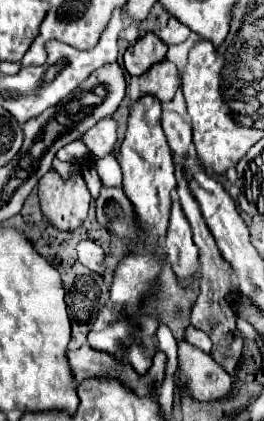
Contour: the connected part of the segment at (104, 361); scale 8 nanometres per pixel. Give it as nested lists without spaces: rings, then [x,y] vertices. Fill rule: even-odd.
[[[87,344],[75,352],[67,352],[67,360],[69,360],[71,374],[77,384],[91,376],[113,376],[113,378],[121,378],[129,388],[133,388],[141,396],[149,394],[153,384],[159,384],[165,376],[165,354],[163,352],[155,354],[151,372],[145,376],[139,376],[129,364],[117,362],[113,356],[105,352],[97,352]]]

